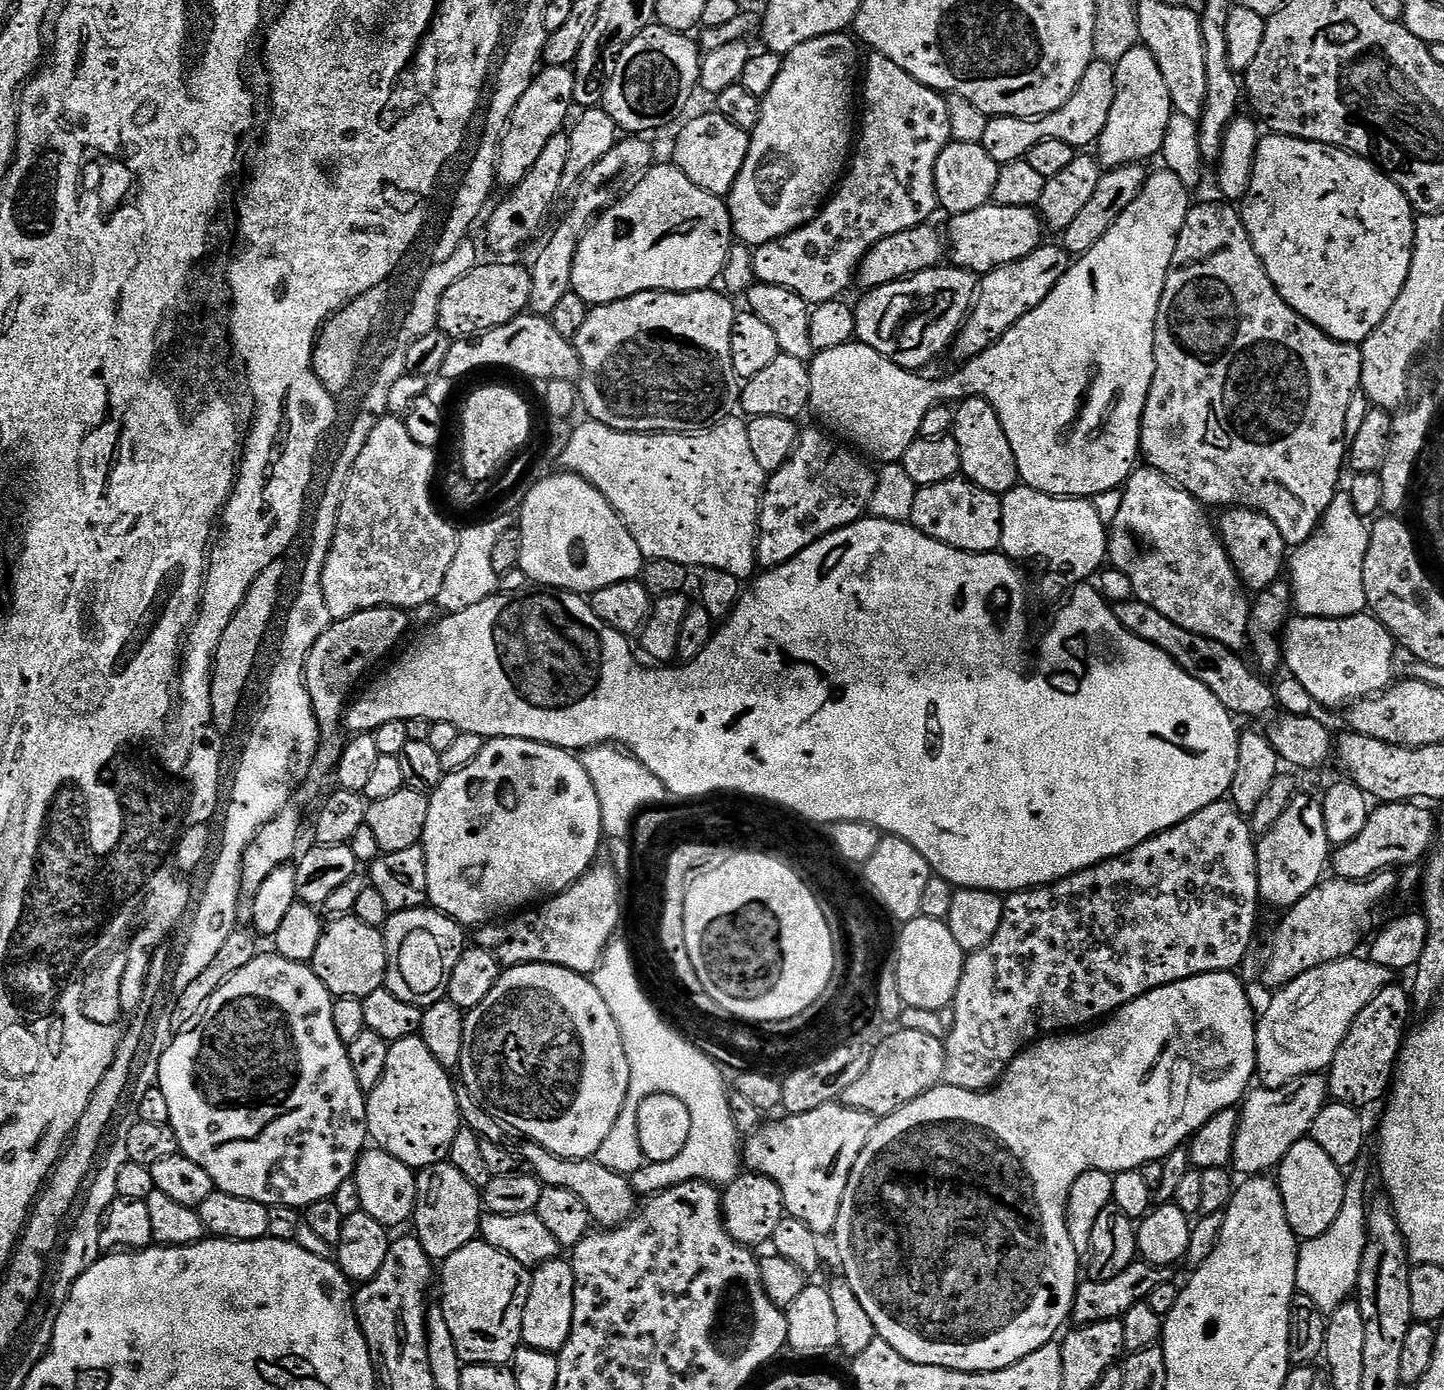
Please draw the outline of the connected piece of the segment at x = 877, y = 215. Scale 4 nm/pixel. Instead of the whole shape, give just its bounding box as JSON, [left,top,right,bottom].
[753,54,952,306]

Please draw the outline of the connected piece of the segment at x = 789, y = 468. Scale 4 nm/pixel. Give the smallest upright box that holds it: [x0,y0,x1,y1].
[756,427,877,569]

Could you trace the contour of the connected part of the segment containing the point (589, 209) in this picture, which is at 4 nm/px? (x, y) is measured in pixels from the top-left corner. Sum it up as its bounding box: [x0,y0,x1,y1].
[530,138,654,317]

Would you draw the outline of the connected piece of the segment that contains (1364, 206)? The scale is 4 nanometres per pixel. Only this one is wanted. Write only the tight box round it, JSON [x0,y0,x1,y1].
[1242,135,1417,344]

